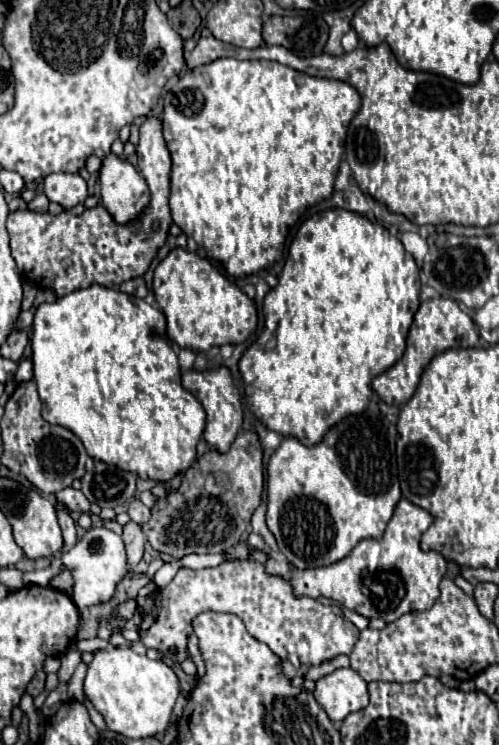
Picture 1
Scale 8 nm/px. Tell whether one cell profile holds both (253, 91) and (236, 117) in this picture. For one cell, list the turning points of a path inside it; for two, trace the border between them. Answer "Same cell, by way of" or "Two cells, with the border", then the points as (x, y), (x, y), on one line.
Same cell, by way of (245, 101)

